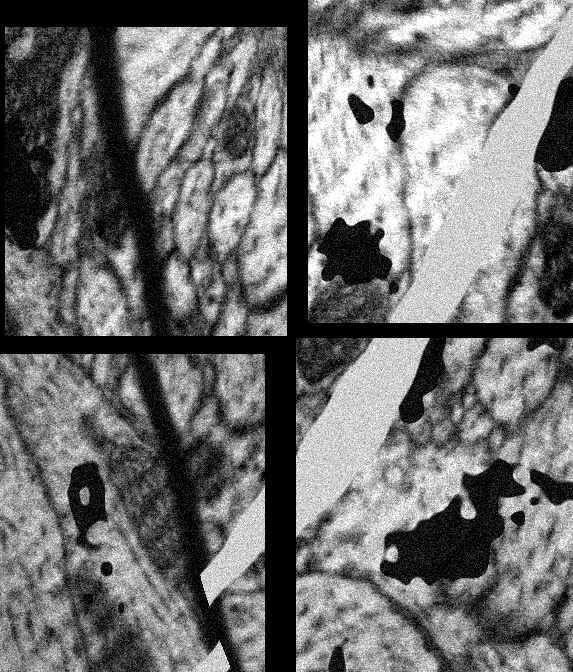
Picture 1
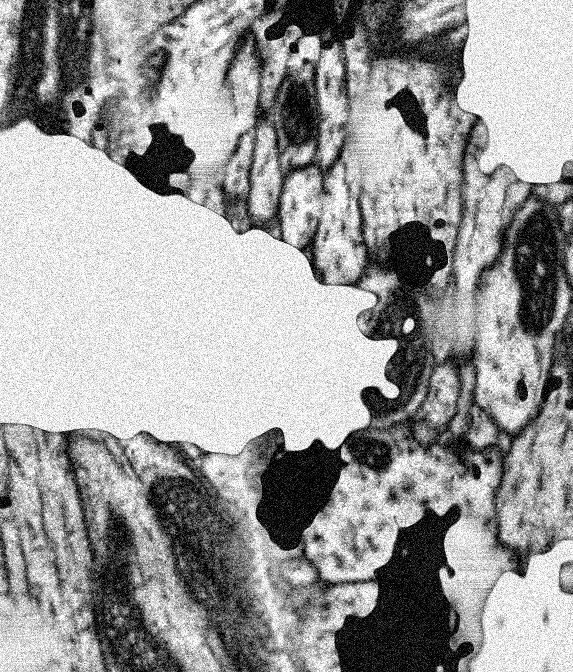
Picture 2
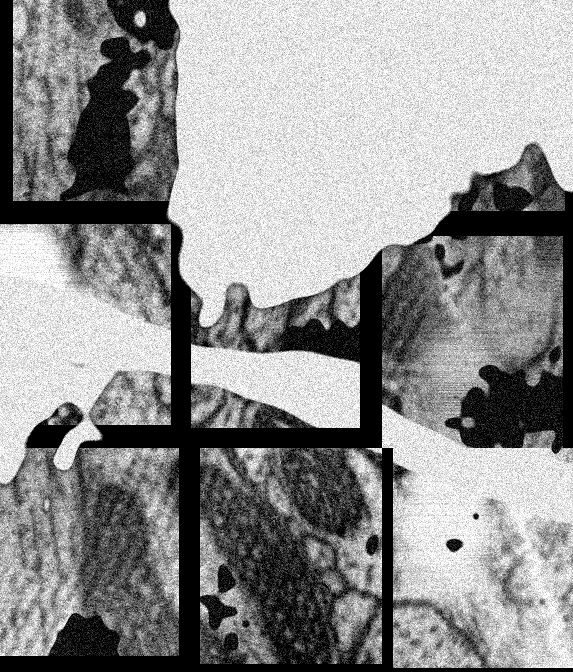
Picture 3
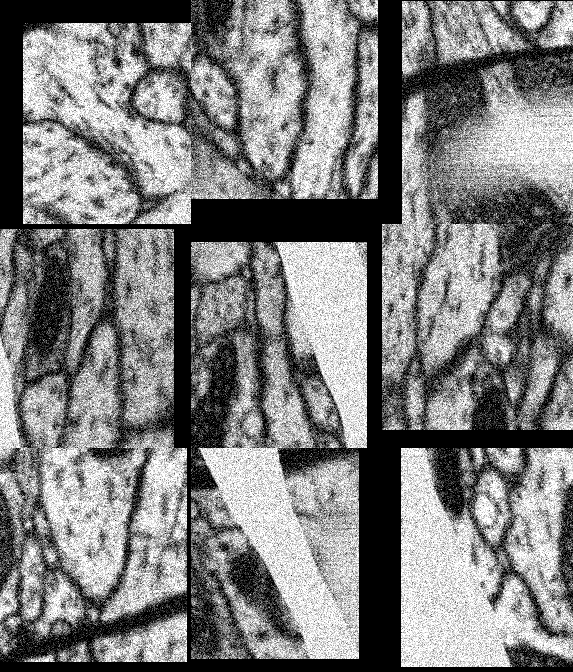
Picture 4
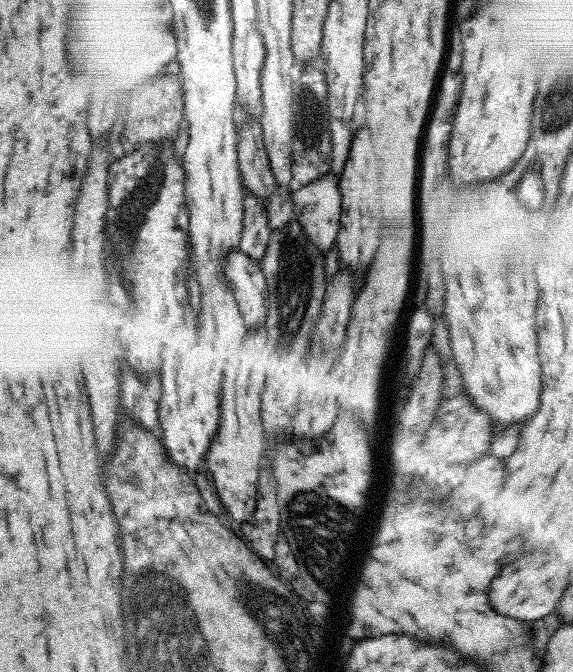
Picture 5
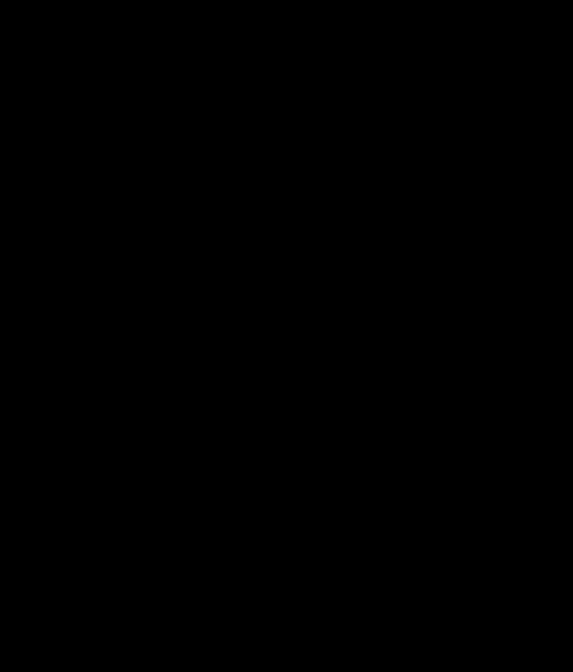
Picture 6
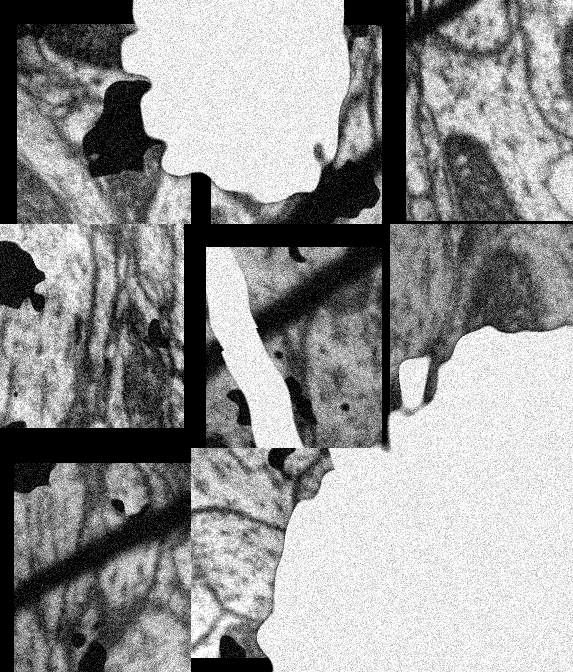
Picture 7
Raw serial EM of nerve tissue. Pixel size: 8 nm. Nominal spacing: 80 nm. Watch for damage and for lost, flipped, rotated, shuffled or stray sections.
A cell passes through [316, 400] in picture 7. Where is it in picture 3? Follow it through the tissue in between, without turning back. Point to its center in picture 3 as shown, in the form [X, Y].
[529, 247]

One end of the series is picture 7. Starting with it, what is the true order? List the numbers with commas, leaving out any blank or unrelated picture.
7, 5, 4, 3, 2, 1

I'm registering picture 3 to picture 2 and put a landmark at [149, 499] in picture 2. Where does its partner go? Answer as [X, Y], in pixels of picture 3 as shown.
[156, 478]

